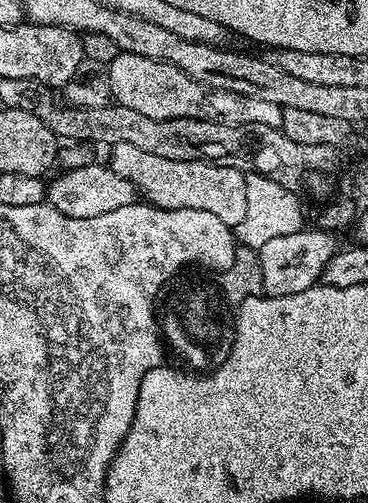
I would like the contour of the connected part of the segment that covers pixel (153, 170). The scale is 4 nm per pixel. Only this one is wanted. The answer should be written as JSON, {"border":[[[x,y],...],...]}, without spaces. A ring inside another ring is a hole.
{"border":[[[114,144],[110,154],[112,170],[118,172],[118,176],[130,180],[130,184],[134,184],[153,206],[163,210],[194,208],[214,212],[218,220],[233,228],[246,217],[246,175],[243,170],[217,166],[214,162],[203,160],[166,160],[166,156],[142,152],[142,148],[137,148],[135,144]]]}

